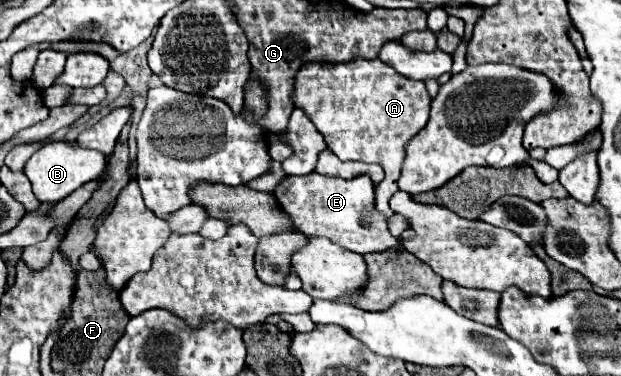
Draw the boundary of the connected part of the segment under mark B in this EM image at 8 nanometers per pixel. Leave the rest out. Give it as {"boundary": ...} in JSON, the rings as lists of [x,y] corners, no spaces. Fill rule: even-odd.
{"boundary":[[[56,141],[42,145],[24,165],[24,173],[30,179],[34,195],[38,197],[40,203],[56,203],[68,197],[84,183],[98,179],[104,169],[106,169],[106,155],[92,149],[82,149],[70,141]]]}

